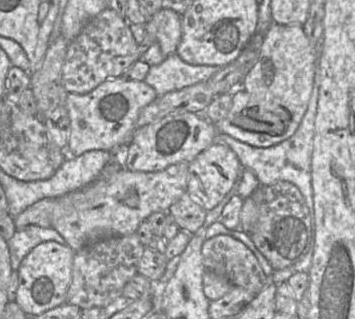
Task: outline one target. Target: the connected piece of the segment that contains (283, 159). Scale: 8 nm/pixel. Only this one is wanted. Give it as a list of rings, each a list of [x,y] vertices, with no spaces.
[[[314,82],[307,109],[298,128],[291,137],[278,144],[265,148],[254,147],[223,133],[217,134],[215,141],[229,146],[236,154],[240,164],[255,174],[261,186],[272,185],[278,181],[287,181],[294,184],[301,192],[311,214],[311,218],[313,213],[313,190],[311,185],[310,163],[313,150],[314,121],[317,112],[318,96],[319,83]]]

